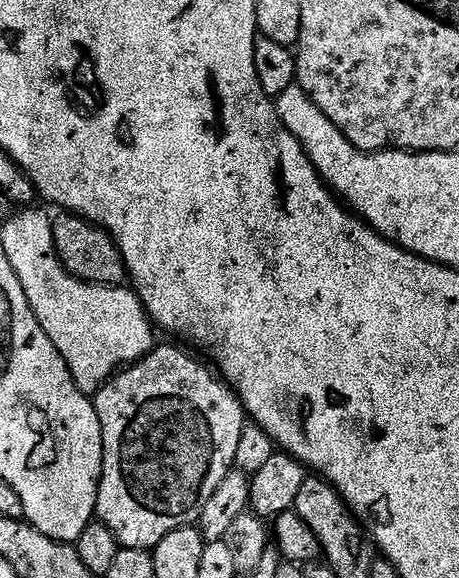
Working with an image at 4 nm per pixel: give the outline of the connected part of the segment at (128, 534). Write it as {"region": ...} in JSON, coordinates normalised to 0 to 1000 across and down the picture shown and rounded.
{"region":[[[344,597],[318,619],[305,619],[288,633],[257,640],[235,661],[227,661],[207,683],[216,734],[224,740],[224,810],[211,853],[207,896],[233,913],[242,913],[257,946],[264,948],[294,948],[329,955],[346,941],[346,934],[355,934],[355,927],[364,927],[364,920],[381,920],[381,913],[436,905],[442,872],[451,872],[451,865],[460,865],[460,856],[468,853],[468,844],[477,844],[486,824],[495,824],[495,817],[510,811],[512,780],[521,775],[521,753],[538,735],[534,704],[519,692],[516,680],[479,652],[468,651],[466,642],[444,625],[440,625],[442,628],[427,626],[416,614],[401,612],[392,606],[392,602],[397,604],[392,597],[386,599]]]}

